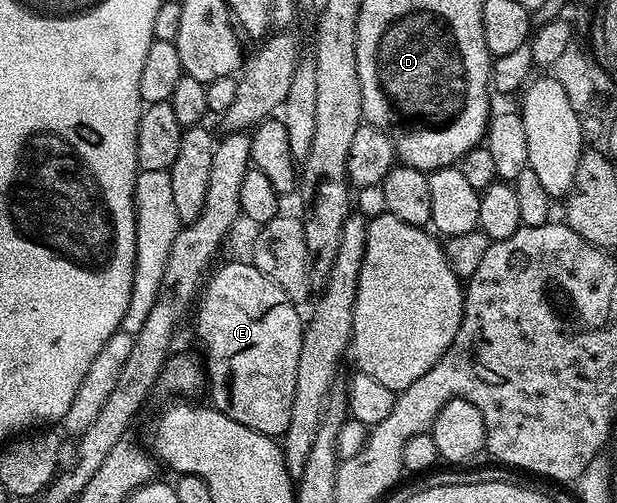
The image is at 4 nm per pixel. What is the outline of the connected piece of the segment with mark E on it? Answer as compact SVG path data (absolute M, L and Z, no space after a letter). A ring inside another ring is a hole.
M250 260L243 261L227 261L219 270L212 272L206 278L205 284L202 286L201 292L197 297L197 307L199 310L195 313L195 333L199 336L199 341L203 344L202 360L205 362L205 381L211 385L210 404L214 408L219 409L225 415L229 415L229 419L237 419L237 423L241 423L245 427L249 427L253 431L261 431L261 435L282 438L285 427L289 427L289 415L293 411L293 387L297 387L297 358L301 355L301 339L303 338L304 318L299 318L296 302L289 299L289 295L285 295L285 291L281 291L281 287L277 287L277 283L273 283L273 279L269 279L261 271L257 271L257 267L251 264Z

